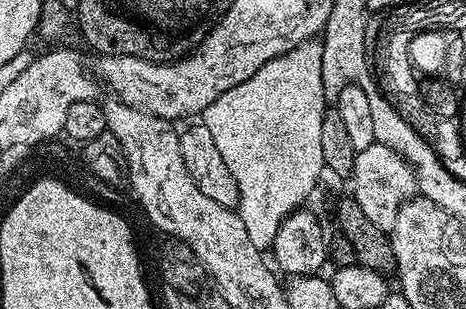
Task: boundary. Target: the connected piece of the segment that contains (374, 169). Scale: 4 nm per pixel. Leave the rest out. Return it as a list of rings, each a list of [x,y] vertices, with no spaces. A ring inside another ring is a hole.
[[[377,142],[370,148],[356,151],[354,172],[350,179],[350,196],[362,208],[362,213],[383,230],[391,232],[394,220],[398,218],[398,208],[417,193],[416,173],[412,165],[404,159],[394,148]]]

